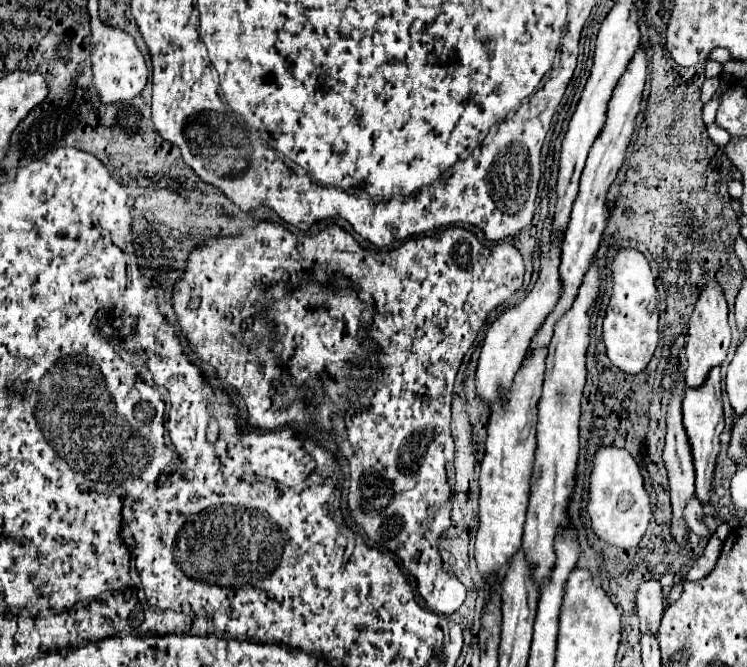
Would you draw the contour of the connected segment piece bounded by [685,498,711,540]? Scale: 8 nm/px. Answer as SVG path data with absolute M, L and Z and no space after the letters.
M693 498L693 500L687 504L687 508L685 508L685 520L687 520L691 532L695 532L699 538L709 540L709 538L711 538L711 532L709 532L709 528L703 524L703 518L705 518L703 508L701 508L699 500Z

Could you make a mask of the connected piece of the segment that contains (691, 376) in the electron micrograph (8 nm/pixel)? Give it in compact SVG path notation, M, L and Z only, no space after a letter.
M709 282L705 290L701 292L695 310L691 314L689 322L689 332L687 332L687 346L685 346L685 358L687 358L687 368L685 368L685 384L689 388L701 386L705 378L709 376L709 370L715 366L721 366L727 358L727 350L731 344L731 330L727 324L727 302L723 298L723 292L717 282Z

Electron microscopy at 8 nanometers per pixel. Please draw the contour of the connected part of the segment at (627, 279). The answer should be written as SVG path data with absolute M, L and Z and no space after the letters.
M621 250L613 260L613 294L603 320L603 342L609 360L625 374L641 374L659 344L659 294L647 258L633 250Z

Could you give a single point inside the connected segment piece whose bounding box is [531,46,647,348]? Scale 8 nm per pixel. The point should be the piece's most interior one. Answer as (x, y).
(582, 237)

